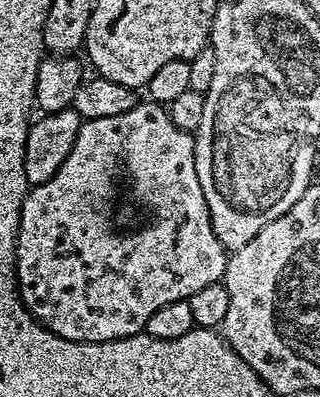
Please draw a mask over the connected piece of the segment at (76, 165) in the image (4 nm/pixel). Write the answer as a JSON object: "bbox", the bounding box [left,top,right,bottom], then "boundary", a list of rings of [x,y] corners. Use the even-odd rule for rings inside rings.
{"bbox":[17,101,227,343],"boundary":[[[141,101],[137,106],[127,109],[127,113],[84,120],[75,143],[71,145],[71,151],[58,172],[49,181],[30,186],[29,192],[25,194],[17,230],[17,290],[21,292],[21,300],[34,319],[51,333],[67,341],[102,343],[142,334],[151,313],[163,309],[163,305],[171,305],[171,301],[189,300],[206,285],[222,282],[226,262],[227,248],[215,235],[211,213],[203,195],[203,185],[199,183],[199,173],[195,171],[194,136],[179,129],[179,125],[171,121],[168,110],[160,103]]]}

